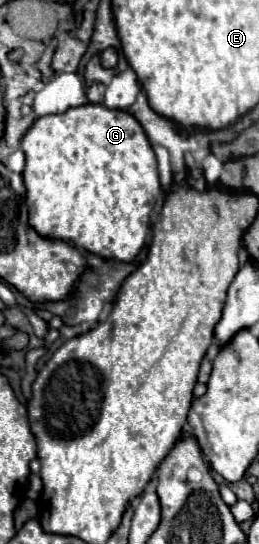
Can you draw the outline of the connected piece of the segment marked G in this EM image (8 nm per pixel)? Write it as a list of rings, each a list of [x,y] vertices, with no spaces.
[[[81,105],[61,115],[39,117],[21,139],[25,153],[23,181],[27,187],[29,225],[45,239],[59,239],[87,249],[103,259],[131,263],[145,245],[151,213],[161,197],[155,153],[139,121],[127,111],[111,111],[103,105]]]

